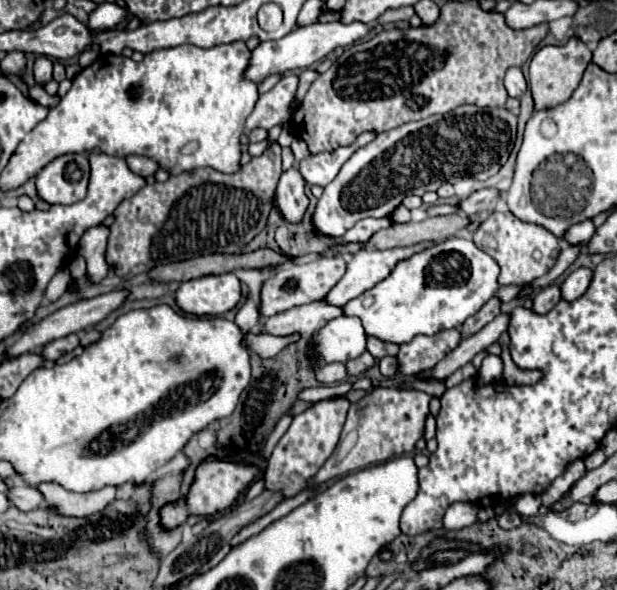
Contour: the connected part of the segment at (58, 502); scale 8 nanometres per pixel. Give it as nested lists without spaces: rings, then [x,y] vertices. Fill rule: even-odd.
[[[41,483],[37,489],[41,489],[41,495],[45,497],[45,507],[57,509],[57,513],[65,513],[65,517],[89,517],[99,513],[105,505],[111,505],[117,495],[117,487],[105,487],[85,495],[69,493],[53,483]]]

